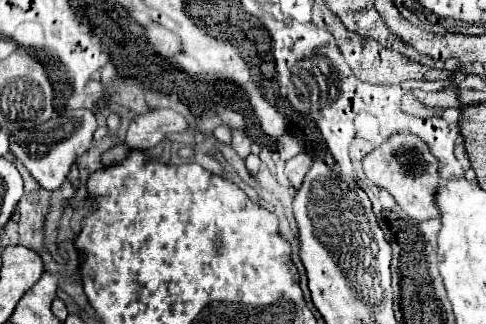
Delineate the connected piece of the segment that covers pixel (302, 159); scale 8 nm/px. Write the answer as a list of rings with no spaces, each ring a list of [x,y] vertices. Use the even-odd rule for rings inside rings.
[[[299,153],[293,159],[285,161],[285,175],[287,175],[287,179],[291,181],[293,187],[301,187],[303,177],[307,175],[311,163],[313,163],[313,159],[307,153]]]

